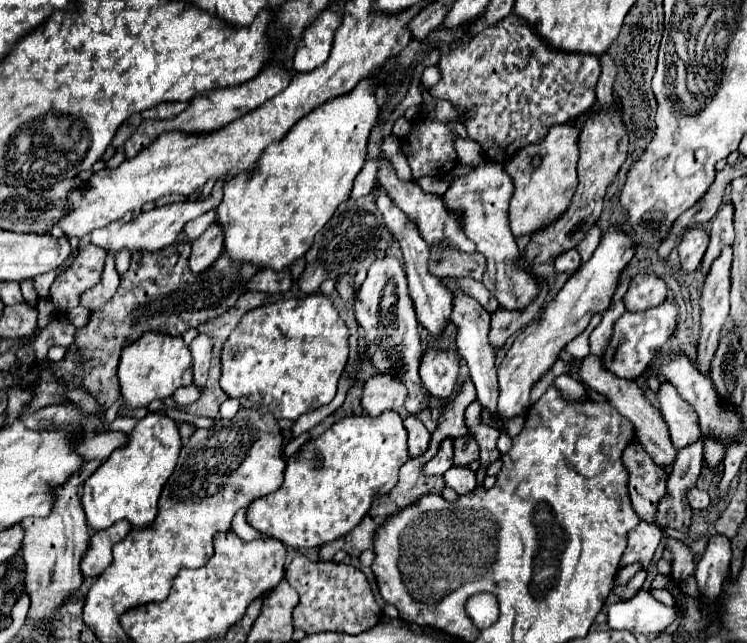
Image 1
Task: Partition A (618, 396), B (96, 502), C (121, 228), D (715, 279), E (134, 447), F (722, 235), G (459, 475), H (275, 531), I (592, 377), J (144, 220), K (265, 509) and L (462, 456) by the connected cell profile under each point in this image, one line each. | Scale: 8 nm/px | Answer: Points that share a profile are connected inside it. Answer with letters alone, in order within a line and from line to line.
A I
B E
C J
D
F
G
H K
L

